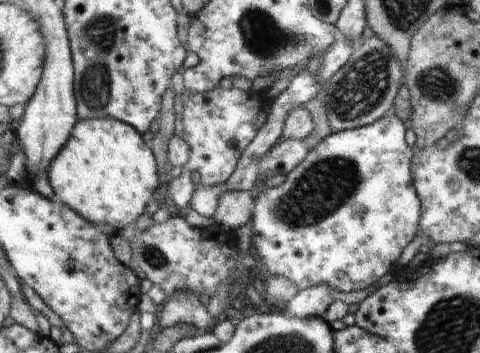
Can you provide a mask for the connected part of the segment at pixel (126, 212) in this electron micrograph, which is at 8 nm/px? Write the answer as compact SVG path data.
M113 118L78 119L74 124L69 143L50 162L47 175L54 191L54 199L81 214L90 223L98 226L106 224L112 231L125 235L130 231L124 226L130 226L132 222L136 222L136 218L144 212L154 190L158 190L158 170L156 170L152 151L146 146L137 129L129 124Z

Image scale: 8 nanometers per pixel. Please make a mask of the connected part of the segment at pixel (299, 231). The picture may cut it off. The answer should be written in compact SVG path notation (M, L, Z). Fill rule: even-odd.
M387 113L384 118L377 120L374 124L363 126L337 133L330 133L324 140L320 140L314 148L310 149L308 156L297 164L288 174L284 175L285 180L276 187L266 189L258 195L255 200L255 207L252 220L252 248L261 258L262 268L270 274L280 274L292 281L298 291L306 290L313 286L330 286L330 290L349 293L370 288L373 284L382 284L390 272L396 273L401 267L399 260L402 260L402 252L414 244L414 238L418 234L418 224L422 224L422 202L414 188L412 160L415 153L412 148L406 146L404 140L404 124L396 114Z

